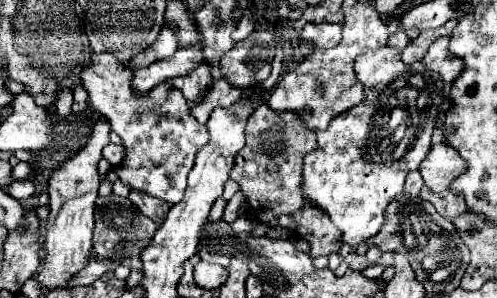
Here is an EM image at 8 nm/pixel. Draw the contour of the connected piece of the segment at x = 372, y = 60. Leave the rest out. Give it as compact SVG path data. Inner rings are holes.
M388 46L366 52L360 62L360 66L356 64L356 76L364 88L364 100L350 108L346 116L332 120L330 128L316 132L318 146L304 156L302 174L304 200L326 212L342 232L342 244L348 244L354 250L380 232L388 202L402 192L406 174L416 170L430 152L434 120L442 98L440 90L432 90L432 96L408 96L408 86L398 88L402 80L408 80L408 72L418 74L424 70L424 64L418 62L412 68L406 68L400 60L400 52ZM388 104L408 112L402 122L404 130L400 130L400 122L396 128L388 128Z

